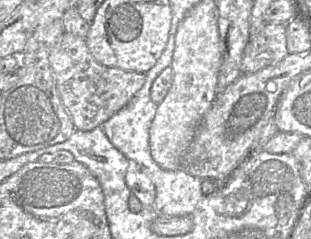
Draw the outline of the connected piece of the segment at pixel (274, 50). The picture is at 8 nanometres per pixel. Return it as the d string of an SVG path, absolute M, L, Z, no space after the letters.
M266 23L260 33L250 36L243 52L241 72L256 73L287 55L286 24Z

